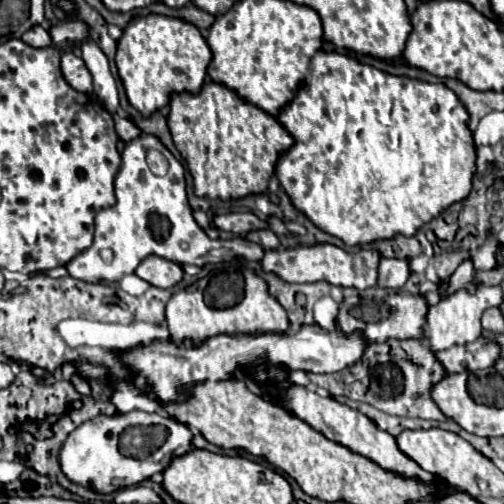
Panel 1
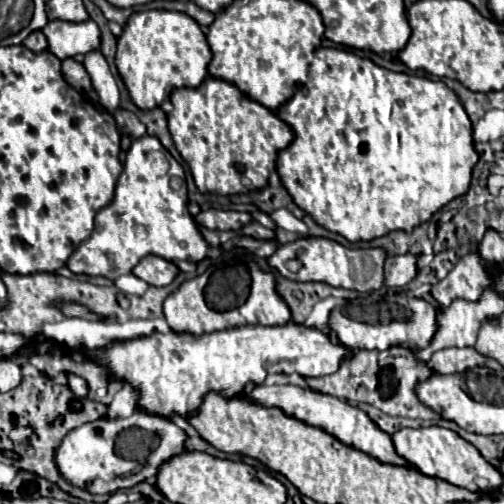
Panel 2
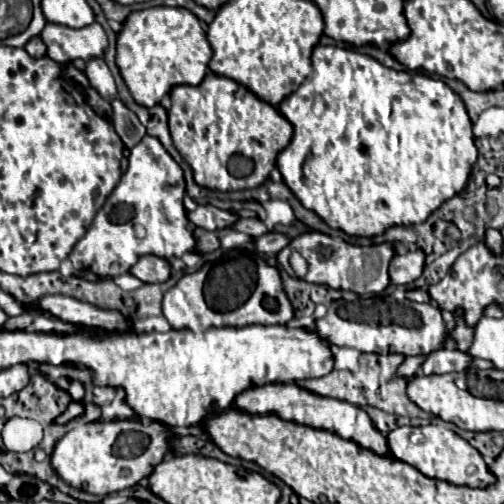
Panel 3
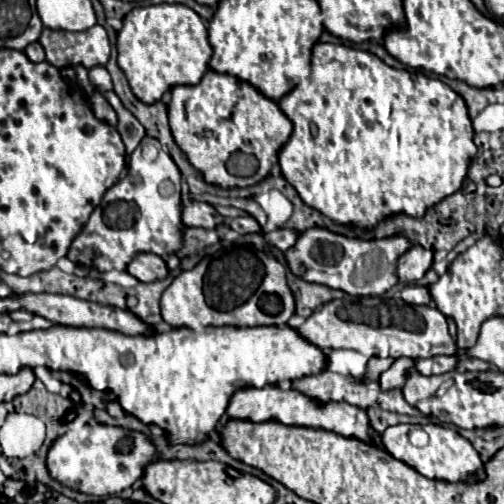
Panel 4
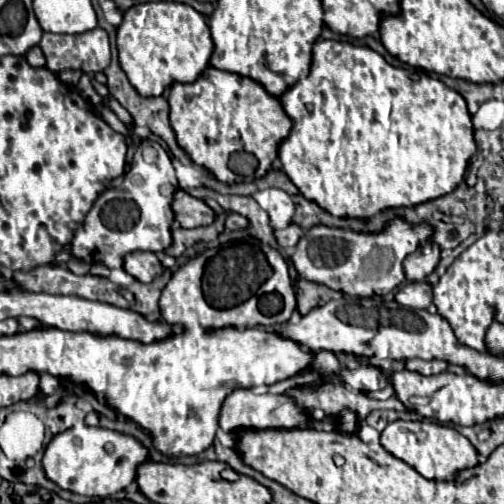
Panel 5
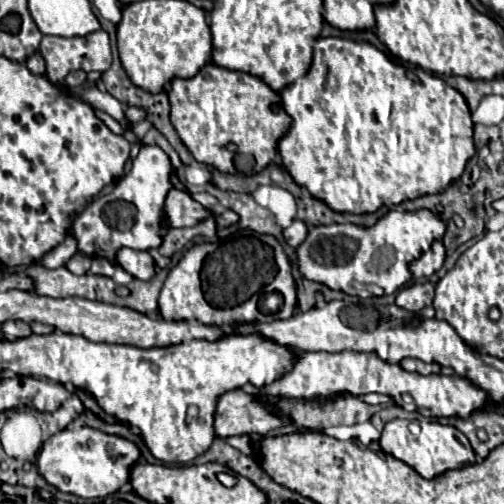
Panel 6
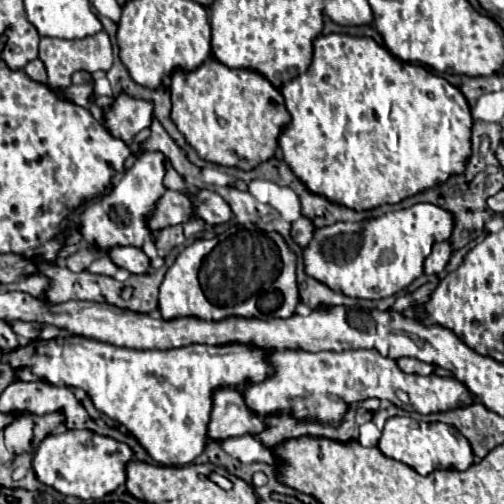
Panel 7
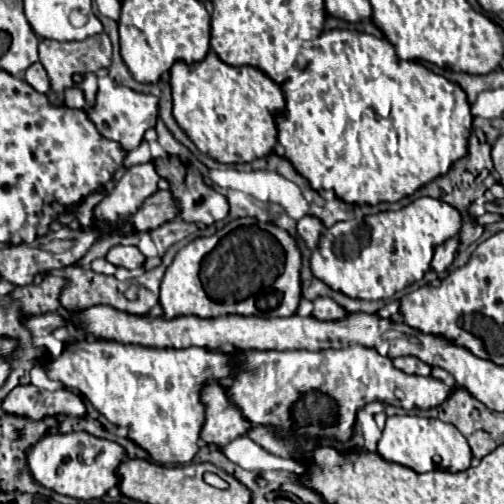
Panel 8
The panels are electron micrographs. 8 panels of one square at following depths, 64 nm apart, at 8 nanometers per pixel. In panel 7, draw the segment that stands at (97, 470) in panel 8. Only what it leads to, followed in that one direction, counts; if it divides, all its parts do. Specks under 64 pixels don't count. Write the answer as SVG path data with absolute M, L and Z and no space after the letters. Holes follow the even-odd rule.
M66 430L50 434L42 440L34 454L34 472L40 482L52 486L60 494L82 500L102 498L126 482L126 464L134 458L134 450L108 436L92 430Z

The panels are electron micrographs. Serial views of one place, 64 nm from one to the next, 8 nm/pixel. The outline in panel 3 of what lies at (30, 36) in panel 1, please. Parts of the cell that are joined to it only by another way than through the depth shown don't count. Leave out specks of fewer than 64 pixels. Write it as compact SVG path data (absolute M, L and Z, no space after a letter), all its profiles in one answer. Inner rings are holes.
M34 36L32 40L28 40L28 44L26 44L24 48L26 48L26 52L28 52L30 56L34 56L34 58L40 58L40 56L46 54L46 48L44 48L44 42L40 40L40 36Z

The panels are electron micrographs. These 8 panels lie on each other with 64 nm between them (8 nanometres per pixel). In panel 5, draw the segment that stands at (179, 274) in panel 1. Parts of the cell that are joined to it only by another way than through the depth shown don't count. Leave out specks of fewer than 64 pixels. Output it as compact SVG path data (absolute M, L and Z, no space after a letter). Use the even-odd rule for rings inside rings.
M132 252L124 260L124 270L140 282L152 282L164 272L160 260L154 252Z

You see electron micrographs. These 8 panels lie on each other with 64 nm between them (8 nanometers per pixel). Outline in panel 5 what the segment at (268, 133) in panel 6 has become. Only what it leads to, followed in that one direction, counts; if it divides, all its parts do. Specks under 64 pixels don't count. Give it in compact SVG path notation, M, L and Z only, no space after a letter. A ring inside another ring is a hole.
M212 66L206 68L192 84L172 84L168 104L170 124L180 148L184 148L194 164L204 166L216 180L224 184L252 182L262 178L276 160L280 142L290 134L292 128L292 120L282 110L280 100L270 96L258 82L232 72L216 70ZM238 150L252 152L258 158L260 166L254 176L238 178L228 168L230 154Z

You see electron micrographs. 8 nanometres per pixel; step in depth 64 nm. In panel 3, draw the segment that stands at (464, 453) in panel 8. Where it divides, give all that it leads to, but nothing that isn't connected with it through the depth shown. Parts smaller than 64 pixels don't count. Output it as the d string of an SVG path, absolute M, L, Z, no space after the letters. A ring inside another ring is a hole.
M436 424L422 427L398 427L388 434L388 446L390 446L390 452L394 458L414 466L428 478L446 480L450 484L470 486L470 488L486 488L496 482L496 476L490 472L490 468L482 460L480 452L448 428L442 428Z

